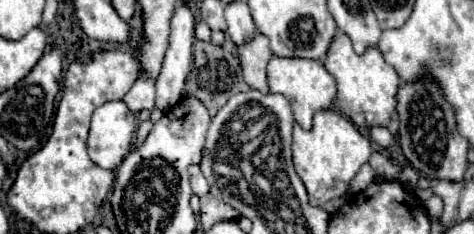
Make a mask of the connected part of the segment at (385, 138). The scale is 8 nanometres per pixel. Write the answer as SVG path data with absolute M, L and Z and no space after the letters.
M372 127L372 129L370 129L370 139L372 139L378 147L382 147L382 149L388 149L388 147L394 145L394 137L390 135L390 131L388 131L386 127Z

